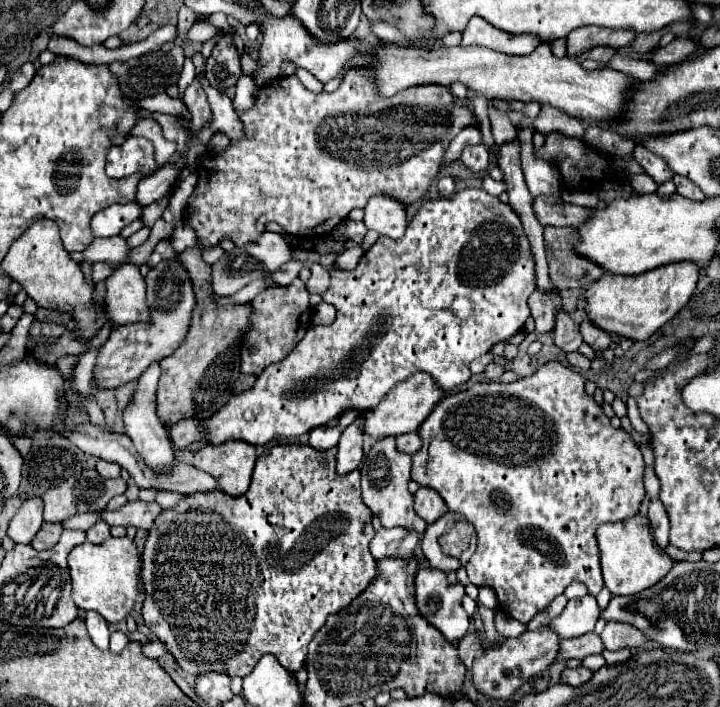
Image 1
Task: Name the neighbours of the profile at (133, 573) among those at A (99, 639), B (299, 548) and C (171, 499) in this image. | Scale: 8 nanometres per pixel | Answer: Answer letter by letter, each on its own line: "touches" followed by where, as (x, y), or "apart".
A: touches (98, 613)
B: touches (140, 574)
C: apart

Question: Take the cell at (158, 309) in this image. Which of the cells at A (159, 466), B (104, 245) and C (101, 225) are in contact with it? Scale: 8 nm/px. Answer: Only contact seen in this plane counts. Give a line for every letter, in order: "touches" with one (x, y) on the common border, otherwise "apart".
A: touches (146, 369)
B: apart
C: apart

